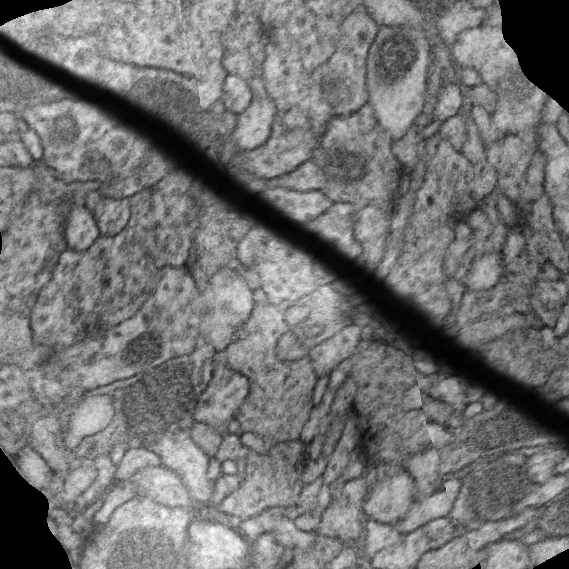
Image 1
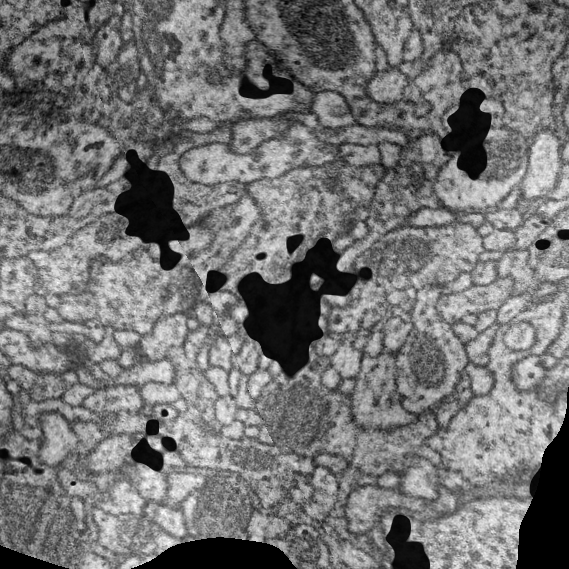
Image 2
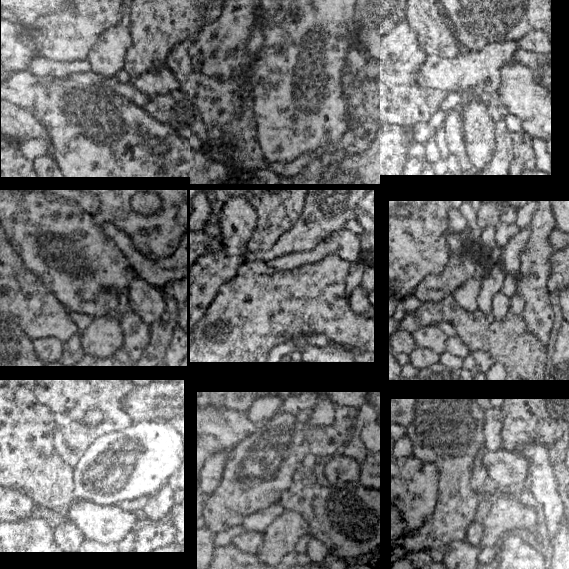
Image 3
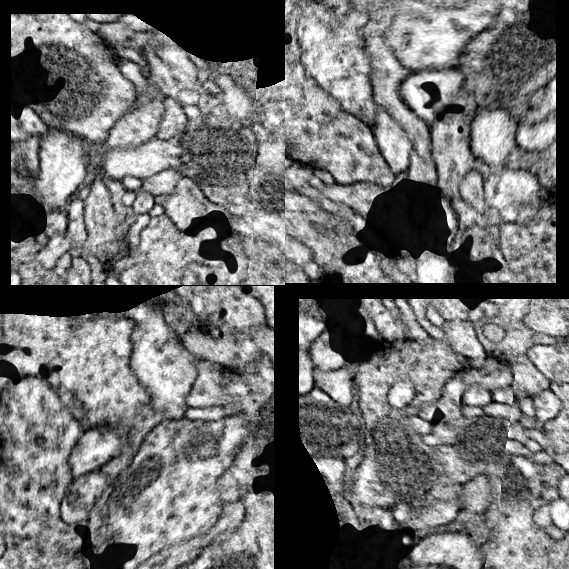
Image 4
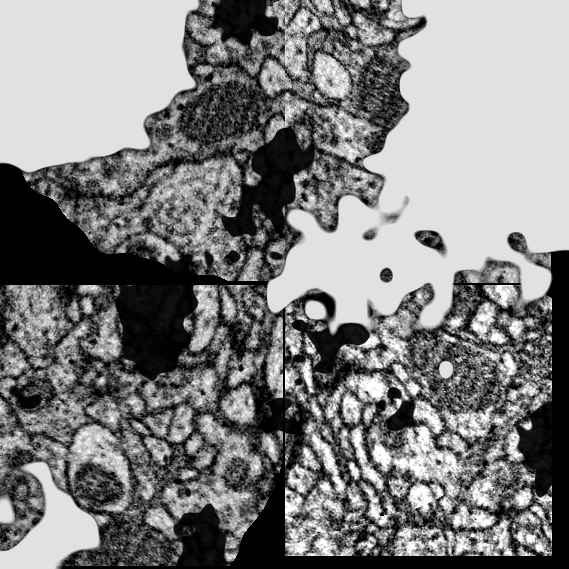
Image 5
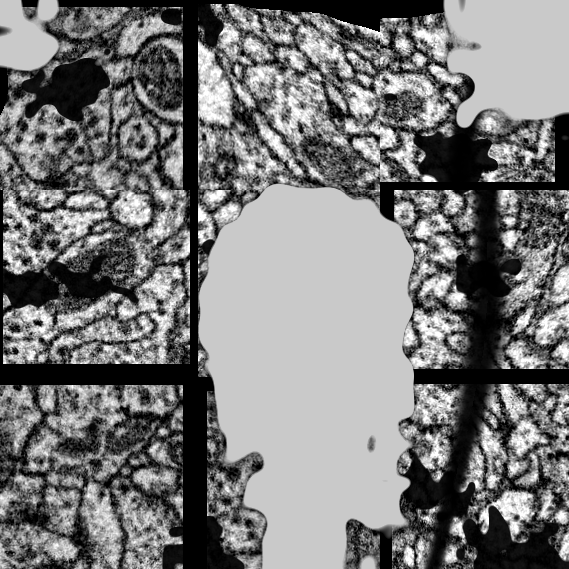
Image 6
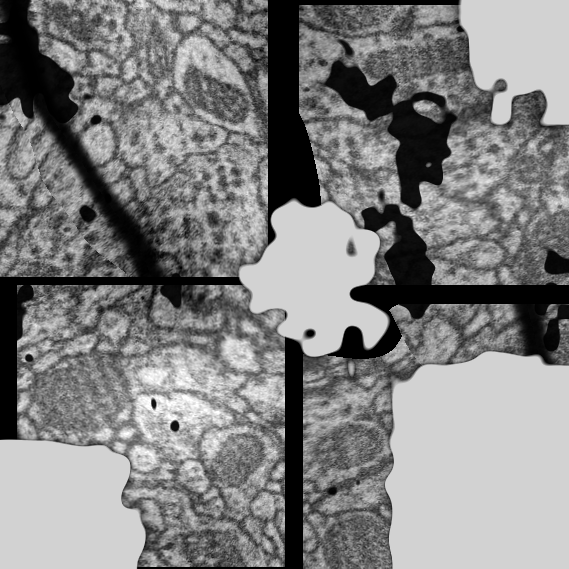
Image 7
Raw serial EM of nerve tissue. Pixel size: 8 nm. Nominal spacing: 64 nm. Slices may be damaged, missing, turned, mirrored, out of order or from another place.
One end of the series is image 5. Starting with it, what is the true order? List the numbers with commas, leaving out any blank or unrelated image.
5, 1, 4, 6, 2, 3, 7

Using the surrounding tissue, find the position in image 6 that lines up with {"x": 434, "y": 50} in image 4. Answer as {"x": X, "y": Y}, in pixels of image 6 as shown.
{"x": 162, "y": 275}

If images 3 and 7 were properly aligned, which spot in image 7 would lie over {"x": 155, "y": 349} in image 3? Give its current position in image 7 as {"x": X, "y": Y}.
{"x": 105, "y": 88}

